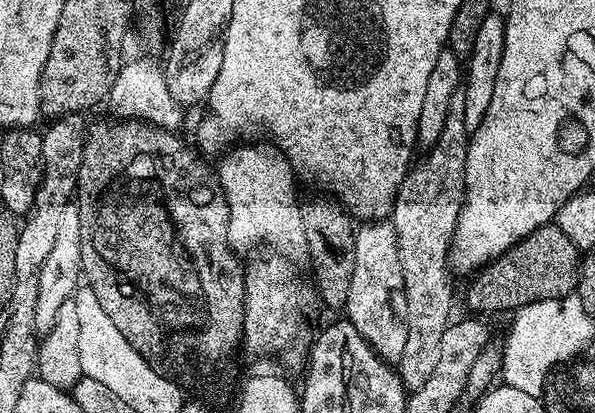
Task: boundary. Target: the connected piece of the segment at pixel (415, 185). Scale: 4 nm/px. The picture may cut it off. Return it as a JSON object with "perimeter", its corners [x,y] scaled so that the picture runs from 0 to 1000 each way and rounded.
{"perimeter":[[[770,215],[756,242],[756,271],[743,324],[728,354],[718,356],[719,375],[687,409],[666,467],[666,492],[659,496],[655,535],[666,564],[669,630],[676,639],[676,758],[682,780],[682,843],[676,843],[669,903],[686,949],[709,939],[709,930],[716,930],[718,915],[728,906],[736,881],[743,804],[750,804],[761,768],[761,666],[753,642],[753,613],[783,465],[788,332],[780,291],[780,220]]]}

